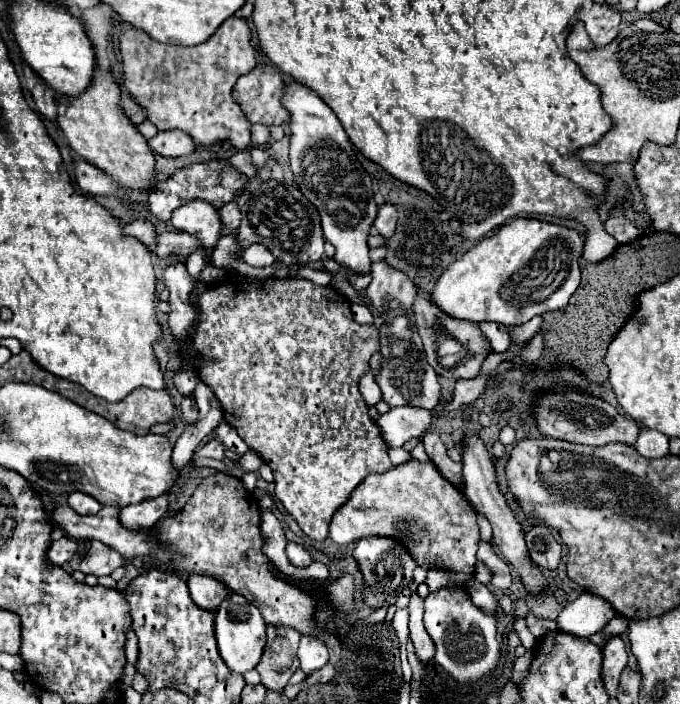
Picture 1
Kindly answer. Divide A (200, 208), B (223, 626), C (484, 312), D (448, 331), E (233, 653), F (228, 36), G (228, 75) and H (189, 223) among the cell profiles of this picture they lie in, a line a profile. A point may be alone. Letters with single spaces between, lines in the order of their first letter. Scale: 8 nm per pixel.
A H
B E
C
D
F G

